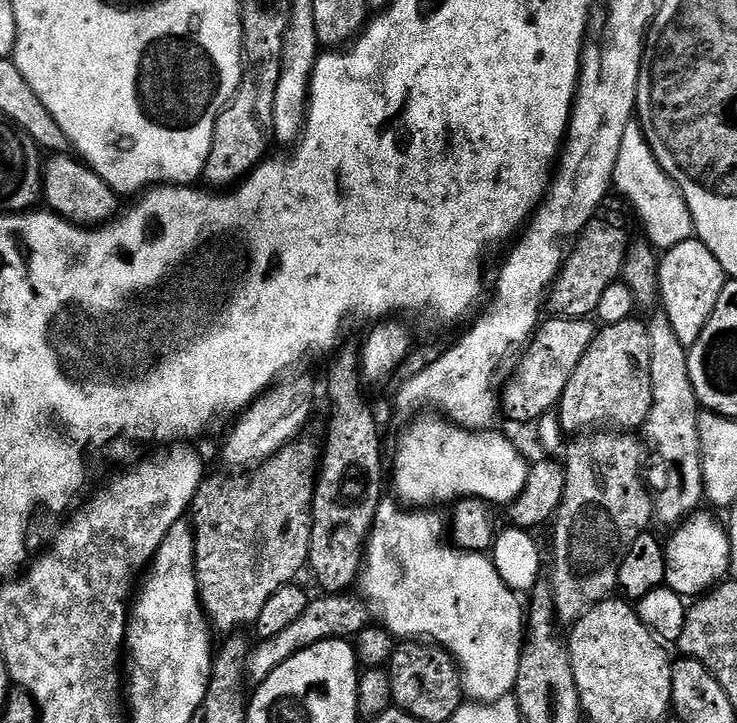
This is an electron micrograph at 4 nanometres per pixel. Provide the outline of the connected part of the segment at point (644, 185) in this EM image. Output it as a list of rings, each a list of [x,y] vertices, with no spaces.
[[[638,120],[628,123],[624,129],[614,184],[617,191],[620,190],[634,204],[644,224],[645,237],[654,248],[665,252],[693,237],[695,226],[689,206],[680,189],[657,162]]]

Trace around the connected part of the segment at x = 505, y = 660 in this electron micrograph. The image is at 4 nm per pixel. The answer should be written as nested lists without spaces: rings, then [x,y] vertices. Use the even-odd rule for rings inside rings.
[[[392,500],[381,503],[362,569],[362,584],[368,591],[367,599],[376,603],[374,612],[380,615],[379,623],[397,638],[416,640],[425,636],[425,641],[447,650],[462,673],[462,687],[469,701],[503,701],[520,679],[520,653],[526,637],[526,608],[520,605],[521,597],[508,588],[485,553],[467,552],[449,542],[446,524],[431,516],[431,511],[409,510]]]

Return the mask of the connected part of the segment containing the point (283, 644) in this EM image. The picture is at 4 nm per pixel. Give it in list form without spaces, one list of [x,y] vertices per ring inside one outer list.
[[[331,593],[321,595],[322,598],[313,599],[307,606],[307,609],[300,615],[294,623],[291,623],[286,630],[273,633],[267,637],[257,649],[256,647],[249,655],[248,667],[246,669],[249,679],[255,681],[256,684],[261,684],[270,673],[278,666],[286,663],[293,657],[294,654],[310,645],[316,644],[318,641],[328,639],[341,639],[344,637],[353,637],[359,635],[361,629],[366,626],[365,620],[370,616],[370,610],[364,606],[365,601],[362,601],[350,596],[352,594]]]

